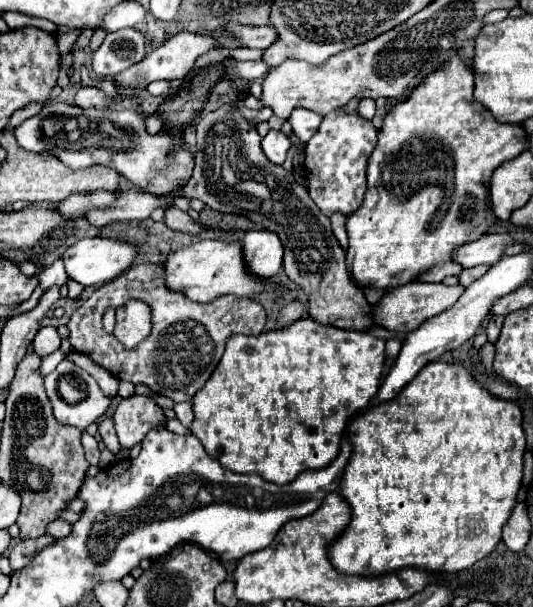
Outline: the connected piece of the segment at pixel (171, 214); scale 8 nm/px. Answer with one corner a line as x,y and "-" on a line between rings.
167,206
165,208
165,218
163,222
173,228
173,230
181,230
181,232
189,232
189,234
199,234
205,232
205,228
201,224
195,224
189,214
185,214
183,210
175,208
175,206

